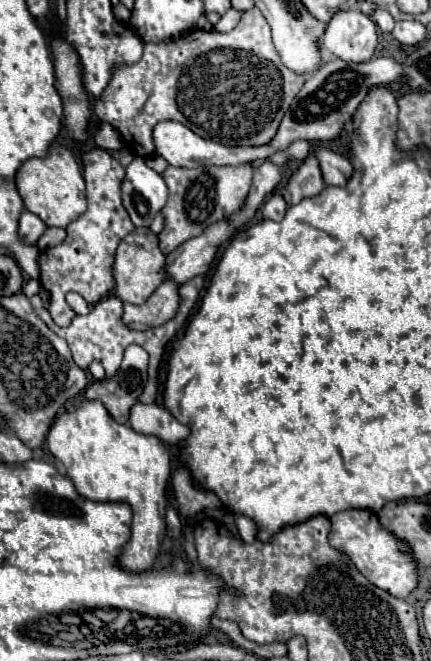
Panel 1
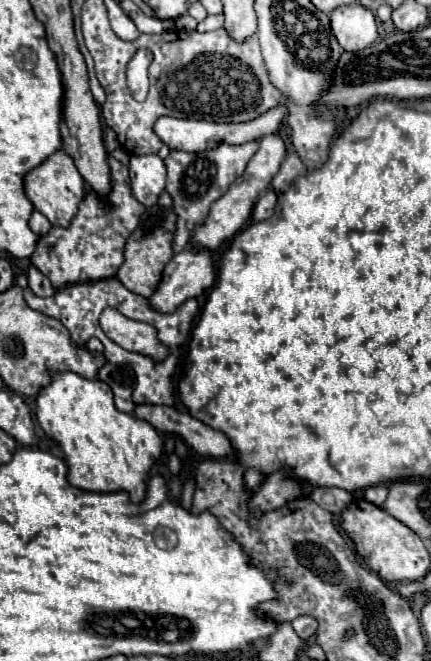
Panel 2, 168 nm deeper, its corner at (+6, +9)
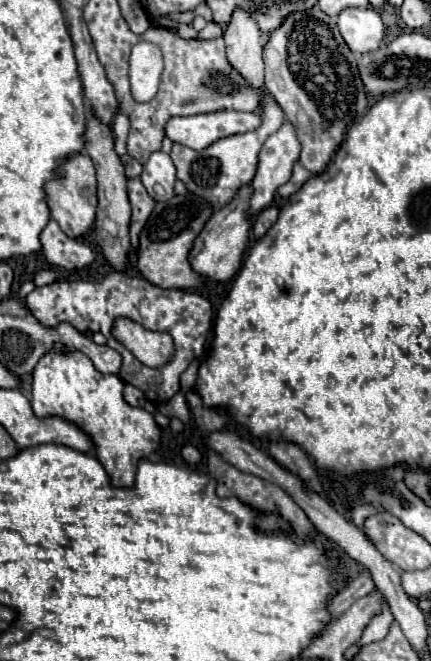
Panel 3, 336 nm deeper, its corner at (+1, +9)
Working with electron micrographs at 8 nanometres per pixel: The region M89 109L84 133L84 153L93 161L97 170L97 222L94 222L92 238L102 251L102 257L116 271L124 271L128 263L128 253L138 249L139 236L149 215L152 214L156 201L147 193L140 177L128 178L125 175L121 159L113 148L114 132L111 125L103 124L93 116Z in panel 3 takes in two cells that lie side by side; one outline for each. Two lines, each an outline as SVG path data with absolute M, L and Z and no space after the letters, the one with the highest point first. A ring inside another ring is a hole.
M89 109L84 133L84 153L93 161L97 170L97 222L94 222L92 238L97 238L97 244L102 251L102 257L116 271L124 271L128 263L130 252L130 221L132 209L128 200L127 181L121 159L113 148L114 132L111 125L103 124L99 118L93 116L93 109Z
M140 177L128 178L128 200L132 215L130 221L130 251L138 249L139 236L149 215L152 214L156 201L147 193Z

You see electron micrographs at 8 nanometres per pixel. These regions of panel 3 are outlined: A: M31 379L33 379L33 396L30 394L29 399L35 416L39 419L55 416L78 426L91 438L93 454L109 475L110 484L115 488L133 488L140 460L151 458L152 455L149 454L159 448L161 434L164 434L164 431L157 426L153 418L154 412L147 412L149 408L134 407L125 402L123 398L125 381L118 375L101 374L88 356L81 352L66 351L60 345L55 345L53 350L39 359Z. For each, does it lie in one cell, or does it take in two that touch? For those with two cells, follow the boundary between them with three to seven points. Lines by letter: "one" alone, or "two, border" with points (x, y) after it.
A: one

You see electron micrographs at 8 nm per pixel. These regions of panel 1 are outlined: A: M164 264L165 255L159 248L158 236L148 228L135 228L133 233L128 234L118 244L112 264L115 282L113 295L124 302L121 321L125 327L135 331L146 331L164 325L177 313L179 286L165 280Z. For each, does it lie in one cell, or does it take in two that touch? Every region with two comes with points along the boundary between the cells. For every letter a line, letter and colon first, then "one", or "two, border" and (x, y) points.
A: two, border (165, 280), (141, 304), (124, 302)

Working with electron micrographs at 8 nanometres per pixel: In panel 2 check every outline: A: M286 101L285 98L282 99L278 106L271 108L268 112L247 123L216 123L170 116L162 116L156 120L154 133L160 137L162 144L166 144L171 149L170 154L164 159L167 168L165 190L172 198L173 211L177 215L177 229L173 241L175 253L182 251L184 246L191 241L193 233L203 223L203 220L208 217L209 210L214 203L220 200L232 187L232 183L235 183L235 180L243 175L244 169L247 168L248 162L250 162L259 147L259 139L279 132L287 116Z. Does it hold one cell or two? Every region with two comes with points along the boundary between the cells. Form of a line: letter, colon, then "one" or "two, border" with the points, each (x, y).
A: two, border (258, 140), (252, 139), (237, 144), (220, 142), (214, 147), (199, 152), (171, 149)

